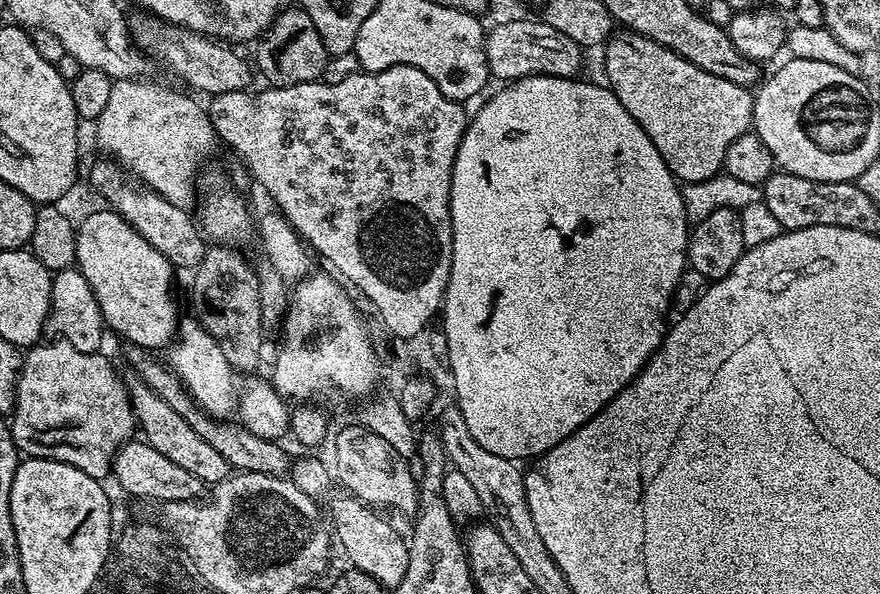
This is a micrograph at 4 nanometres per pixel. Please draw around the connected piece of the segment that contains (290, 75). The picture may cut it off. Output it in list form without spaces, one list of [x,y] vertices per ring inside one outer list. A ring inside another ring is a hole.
[[[289,6],[284,9],[284,11],[280,12],[276,19],[273,20],[272,25],[268,28],[267,32],[264,33],[263,36],[259,37],[258,43],[255,45],[256,48],[256,62],[254,60],[255,67],[258,69],[260,67],[260,72],[262,75],[268,79],[267,83],[269,85],[278,87],[278,88],[285,88],[286,86],[294,86],[295,84],[314,84],[317,83],[323,77],[324,71],[326,70],[326,66],[328,65],[328,51],[326,50],[326,46],[322,42],[322,38],[318,34],[318,30],[314,26],[314,22],[310,22],[310,14],[306,14],[304,9],[299,6]]]

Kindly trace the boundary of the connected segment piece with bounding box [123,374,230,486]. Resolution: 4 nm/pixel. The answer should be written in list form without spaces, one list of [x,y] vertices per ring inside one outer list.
[[[125,375],[123,382],[128,387],[128,397],[136,415],[136,426],[144,443],[154,446],[158,454],[170,458],[170,462],[182,466],[182,470],[194,474],[194,478],[198,478],[205,486],[222,482],[230,475],[230,465],[226,458],[222,458],[222,454],[218,454],[218,450],[214,450],[214,446],[210,446],[206,438],[201,438],[191,428],[190,422],[182,418],[182,414],[177,414],[167,402],[162,402],[162,398],[158,398],[158,394],[154,394],[154,390],[150,390],[150,386],[146,386],[140,376]]]

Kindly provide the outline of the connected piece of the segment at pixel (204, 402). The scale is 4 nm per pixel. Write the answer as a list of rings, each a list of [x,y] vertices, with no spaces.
[[[181,319],[178,324],[178,335],[171,345],[172,360],[170,367],[180,375],[180,381],[186,385],[189,394],[196,400],[198,407],[218,420],[228,420],[237,411],[238,386],[230,362],[226,362],[226,354],[222,354],[222,346],[202,327],[199,320]]]

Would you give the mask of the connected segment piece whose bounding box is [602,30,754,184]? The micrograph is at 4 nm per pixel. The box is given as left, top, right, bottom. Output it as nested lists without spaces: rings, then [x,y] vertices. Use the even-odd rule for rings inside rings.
[[[620,30],[609,36],[603,45],[603,52],[603,79],[607,87],[611,88],[618,102],[626,106],[630,118],[634,118],[634,122],[638,122],[638,126],[646,130],[658,154],[662,154],[662,162],[666,162],[677,181],[693,184],[717,175],[724,167],[730,142],[734,142],[743,132],[752,128],[753,93],[743,84],[706,74],[706,70],[694,66],[677,52],[672,52],[666,46],[631,30]]]

